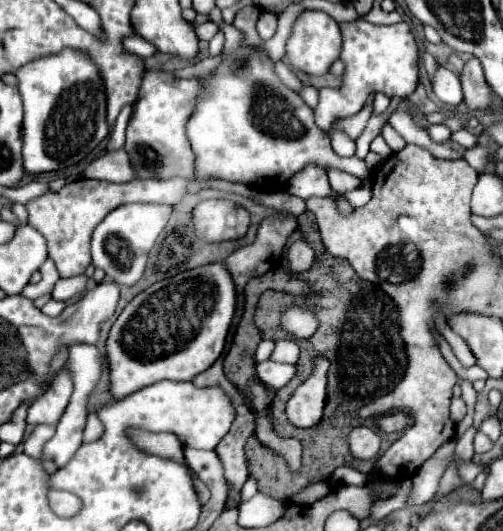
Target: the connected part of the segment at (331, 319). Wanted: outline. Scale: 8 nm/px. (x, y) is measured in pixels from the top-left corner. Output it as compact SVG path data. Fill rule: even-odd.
M310 211L298 217L298 229L291 236L296 236L296 239L304 237L316 251L314 265L308 271L300 273L298 277L308 279L308 283L316 293L314 297L306 299L306 307L314 307L314 313L318 315L318 331L310 339L296 339L302 351L296 363L298 371L296 377L276 393L272 403L272 423L278 435L296 437L302 441L304 445L302 467L296 473L292 473L283 457L260 445L256 437L248 439L246 443L250 475L258 479L258 487L262 493L274 493L274 497L280 501L290 501L290 497L300 489L304 489L306 485L320 479L328 479L332 471L340 465L350 465L362 473L368 473L374 467L380 451L374 459L356 459L356 455L350 455L348 437L357 426L365 423L358 417L358 409L394 391L394 387L402 381L408 363L406 345L400 339L398 309L394 307L394 301L384 291L380 291L378 285L358 279L356 271L350 267L350 263L346 263L346 259L336 259L324 251L316 219ZM318 355L324 355L330 361L324 415L316 427L296 429L288 421L284 407L290 395L298 389L298 385L306 381L306 375L310 375L314 367L314 357Z

